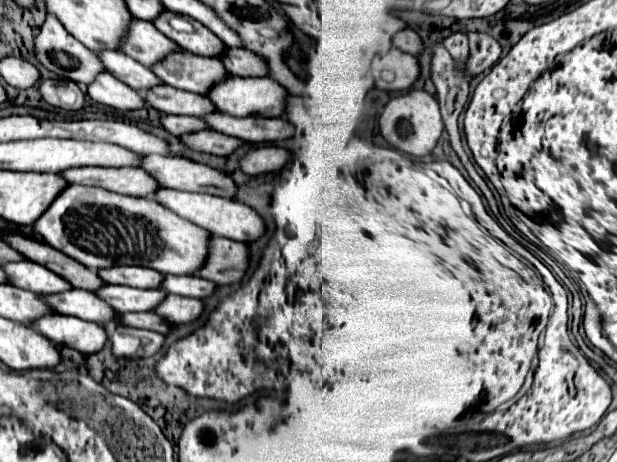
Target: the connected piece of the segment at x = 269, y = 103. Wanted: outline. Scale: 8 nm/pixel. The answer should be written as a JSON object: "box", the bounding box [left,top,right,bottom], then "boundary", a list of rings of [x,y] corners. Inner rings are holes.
{"box":[206,76,288,118],"boundary":[[[228,76],[224,80],[218,80],[206,92],[208,100],[214,104],[214,108],[218,112],[224,112],[230,116],[266,116],[266,118],[280,118],[282,116],[282,104],[284,104],[286,94],[288,92],[274,80],[240,78],[240,76]]]}

